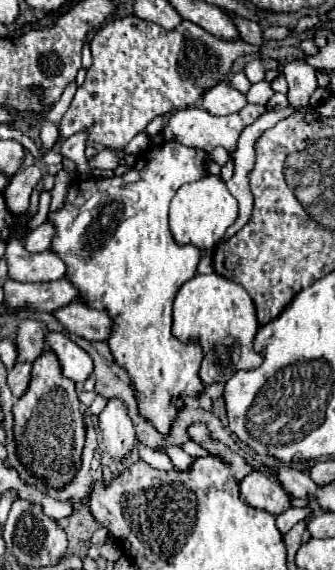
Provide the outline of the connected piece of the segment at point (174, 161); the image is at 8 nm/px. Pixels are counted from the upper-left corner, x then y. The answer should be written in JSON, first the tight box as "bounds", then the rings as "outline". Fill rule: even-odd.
{"bounds":[48,141,212,435],"outline":[[[164,141],[160,147],[150,147],[144,155],[138,157],[138,163],[122,177],[110,179],[84,179],[72,181],[64,207],[56,213],[50,213],[48,219],[56,227],[52,239],[52,251],[56,251],[68,265],[66,277],[80,289],[82,303],[94,309],[106,307],[114,319],[114,333],[108,339],[116,363],[126,369],[132,377],[136,397],[140,401],[140,413],[152,425],[166,435],[170,431],[176,409],[170,405],[174,395],[192,395],[202,393],[202,381],[198,377],[202,347],[194,341],[184,343],[172,335],[172,303],[178,289],[196,275],[196,267],[202,251],[194,245],[180,245],[174,241],[168,227],[168,205],[174,193],[190,181],[198,181],[208,173],[208,163],[212,155],[186,147],[178,141]]]}

